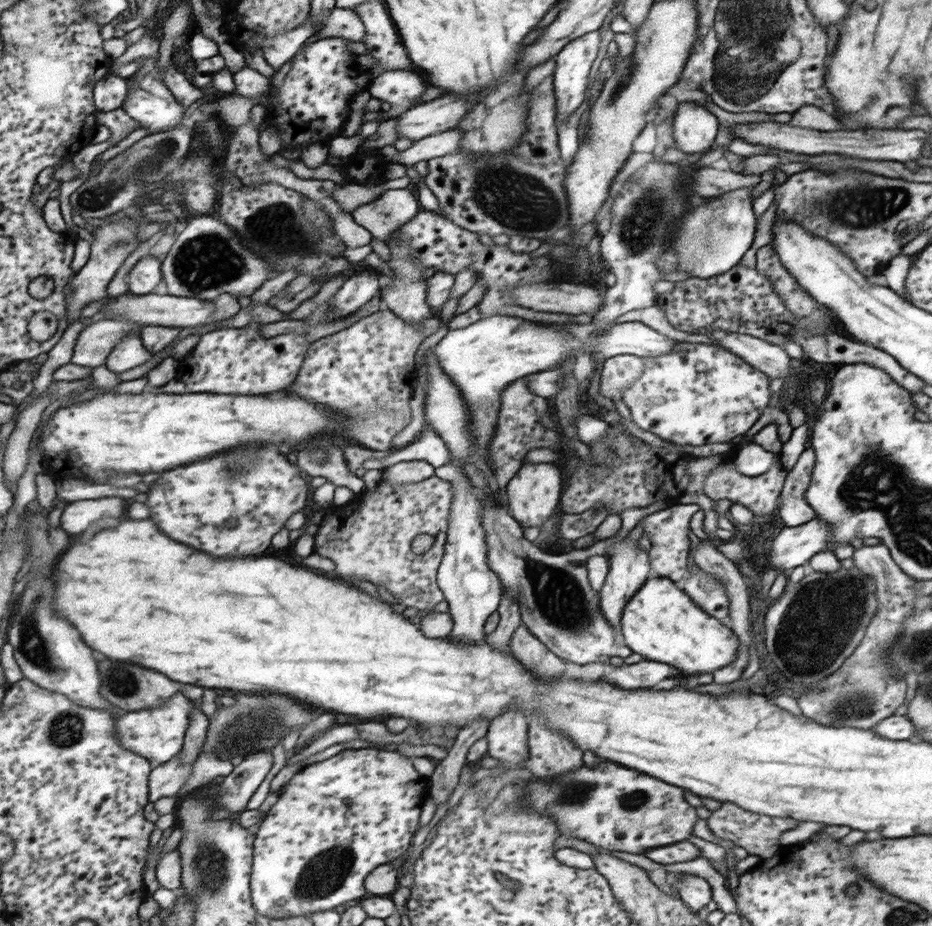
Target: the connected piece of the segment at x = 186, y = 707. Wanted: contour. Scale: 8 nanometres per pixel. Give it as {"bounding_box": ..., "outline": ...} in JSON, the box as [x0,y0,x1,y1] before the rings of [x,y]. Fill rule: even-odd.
{"bounding_box":[116,694,196,764],"outline":[[[177,694],[171,700],[165,701],[161,709],[122,713],[116,720],[121,746],[161,764],[173,760],[184,750],[185,738],[188,736],[190,718],[192,718],[192,709],[195,704],[196,702],[183,694]]]}

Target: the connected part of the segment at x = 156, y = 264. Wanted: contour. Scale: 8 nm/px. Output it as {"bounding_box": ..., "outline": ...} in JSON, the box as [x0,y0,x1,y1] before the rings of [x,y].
{"bounding_box":[126,254,164,295],"outline":[[[149,254],[141,258],[127,274],[126,279],[130,281],[129,292],[136,295],[151,294],[164,279],[162,262]]]}

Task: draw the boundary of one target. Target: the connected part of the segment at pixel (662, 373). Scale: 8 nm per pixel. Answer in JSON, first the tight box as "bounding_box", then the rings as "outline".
{"bounding_box":[623,342,769,446],"outline":[[[678,342],[669,354],[643,358],[642,376],[631,382],[623,394],[623,406],[629,409],[630,418],[641,430],[652,432],[664,441],[679,445],[701,446],[712,442],[729,442],[731,438],[749,430],[769,402],[767,375],[749,366],[744,359],[715,345]]]}

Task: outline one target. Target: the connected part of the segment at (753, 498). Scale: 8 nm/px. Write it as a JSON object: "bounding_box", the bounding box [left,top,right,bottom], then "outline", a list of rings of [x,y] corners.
{"bounding_box":[703,455,788,516],"outline":[[[723,455],[719,459],[719,463],[707,473],[705,479],[703,479],[703,492],[706,497],[709,497],[712,501],[719,500],[719,498],[727,498],[731,504],[741,504],[745,506],[753,516],[771,514],[771,510],[775,508],[775,502],[777,502],[777,496],[779,492],[784,488],[785,478],[788,476],[788,472],[781,465],[779,458],[775,459],[775,463],[757,476],[745,476],[735,469],[735,463],[733,456]]]}

